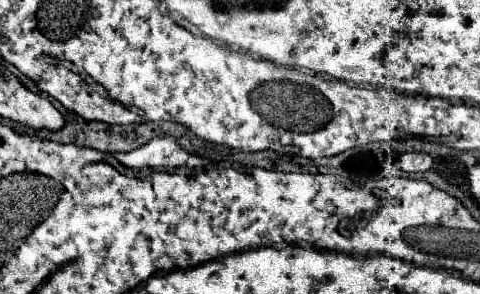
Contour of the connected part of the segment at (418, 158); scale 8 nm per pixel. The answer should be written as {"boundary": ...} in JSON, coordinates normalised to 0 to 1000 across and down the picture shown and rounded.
{"boundary":[[[842,520],[833,534],[833,575],[850,588],[892,582],[900,568],[900,534],[892,520]]]}

